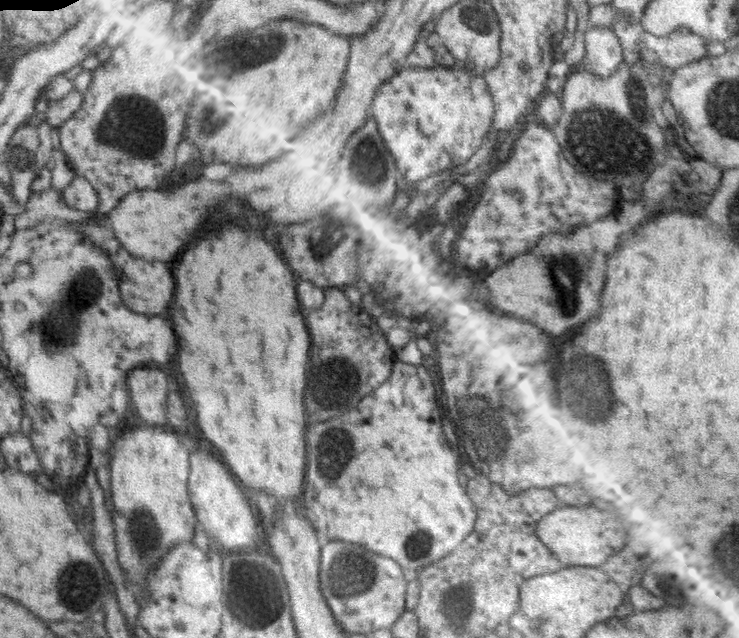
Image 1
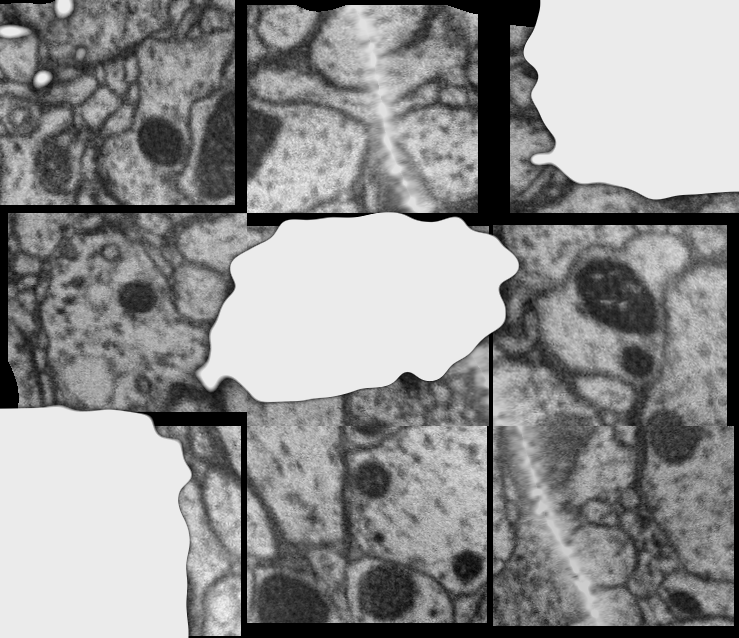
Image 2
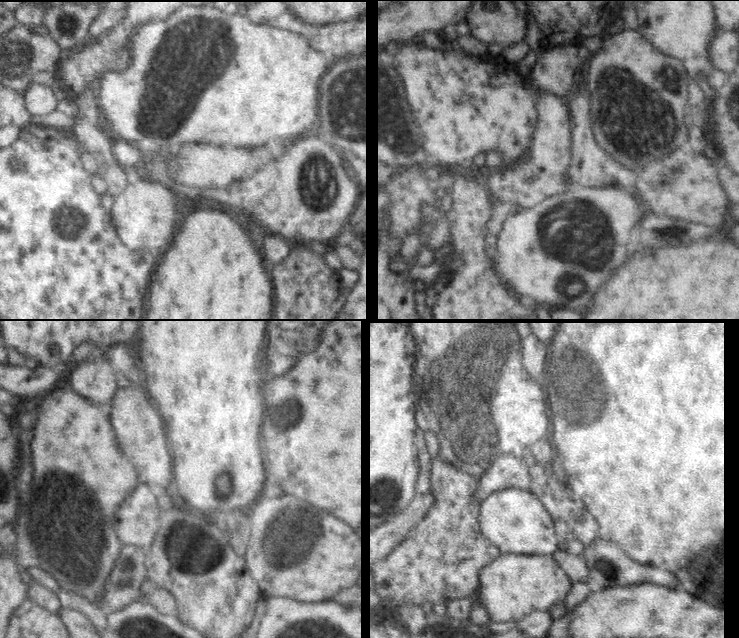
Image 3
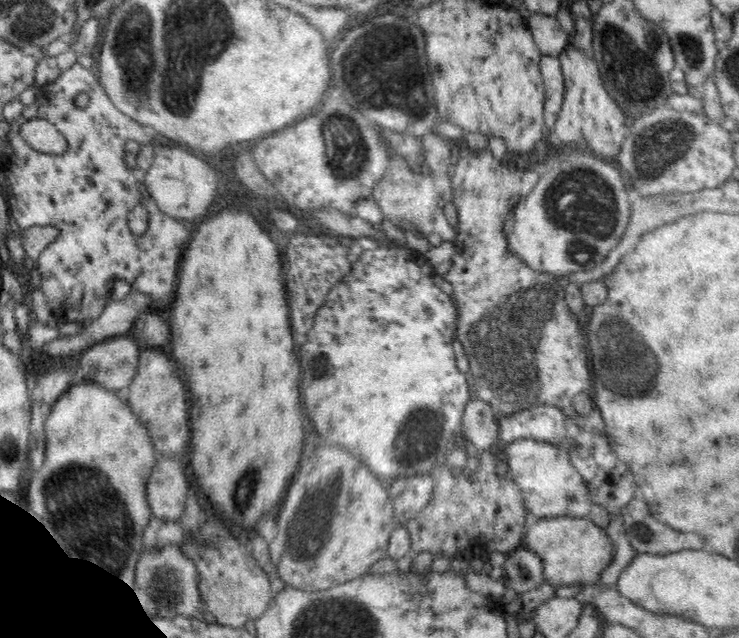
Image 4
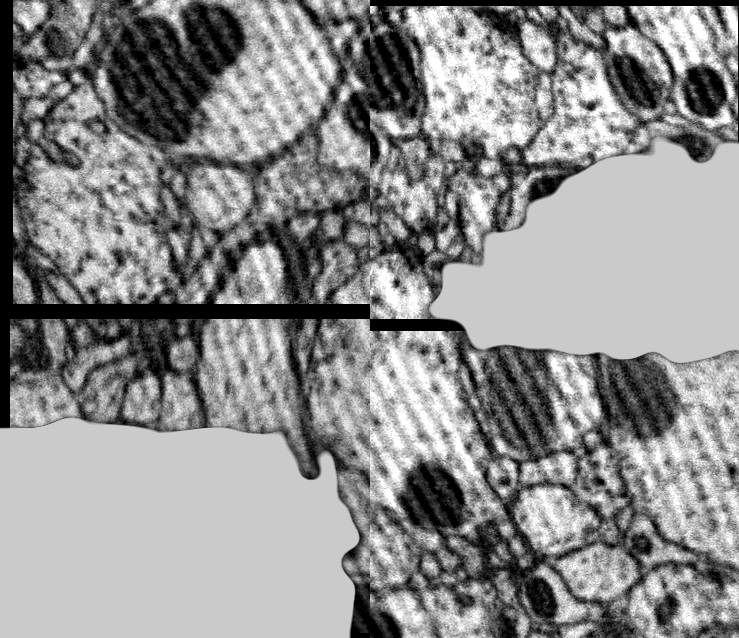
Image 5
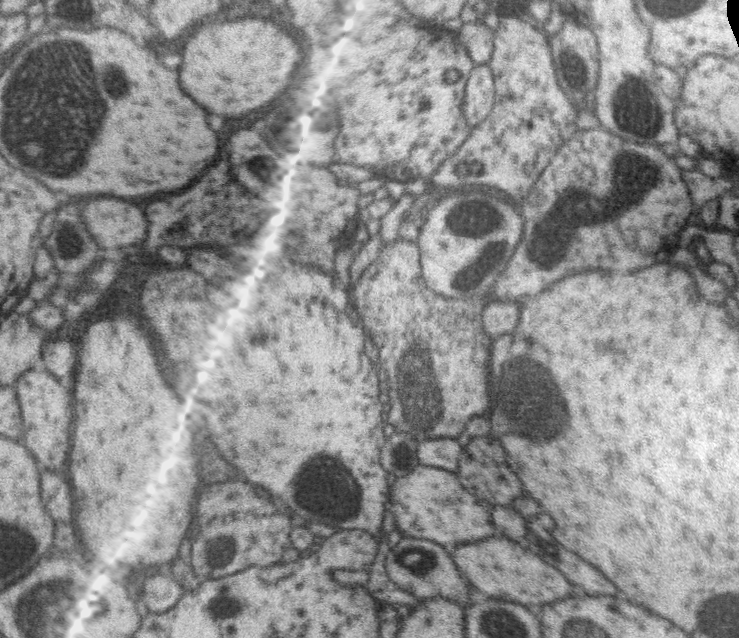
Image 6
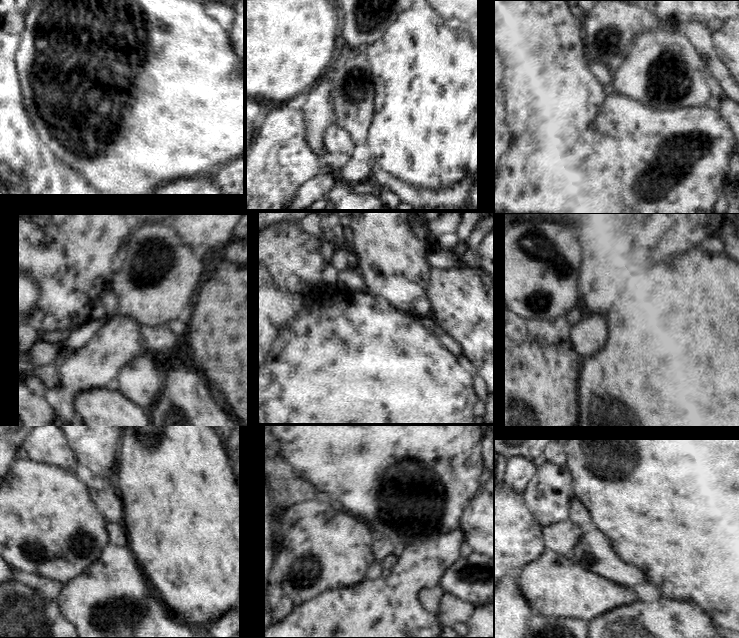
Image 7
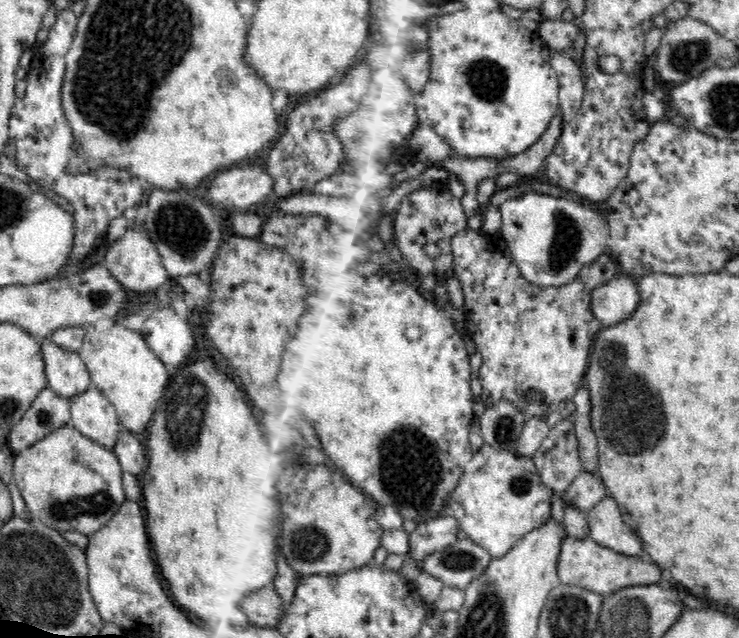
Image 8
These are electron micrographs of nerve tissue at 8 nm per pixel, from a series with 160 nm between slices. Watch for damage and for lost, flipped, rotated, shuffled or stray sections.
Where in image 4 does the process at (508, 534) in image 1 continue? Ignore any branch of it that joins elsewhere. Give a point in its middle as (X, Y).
(475, 516)

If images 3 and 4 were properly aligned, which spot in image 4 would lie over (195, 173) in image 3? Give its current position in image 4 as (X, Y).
(218, 146)

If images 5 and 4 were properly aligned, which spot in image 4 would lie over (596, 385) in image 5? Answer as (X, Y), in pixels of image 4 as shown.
(581, 348)

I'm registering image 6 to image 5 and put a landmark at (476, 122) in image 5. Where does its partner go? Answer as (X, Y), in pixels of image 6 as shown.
(409, 143)

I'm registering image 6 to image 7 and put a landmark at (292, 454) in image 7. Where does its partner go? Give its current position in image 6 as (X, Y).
(217, 431)

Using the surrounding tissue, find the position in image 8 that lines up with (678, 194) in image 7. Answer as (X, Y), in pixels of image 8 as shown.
(736, 222)

